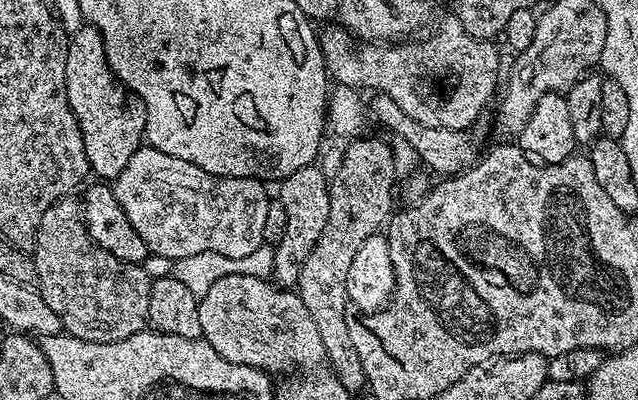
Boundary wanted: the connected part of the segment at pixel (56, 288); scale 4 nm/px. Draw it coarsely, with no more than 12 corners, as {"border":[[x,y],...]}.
{"border":[[82,202],[43,211],[35,285],[69,336],[146,328],[154,280],[95,244]]}

